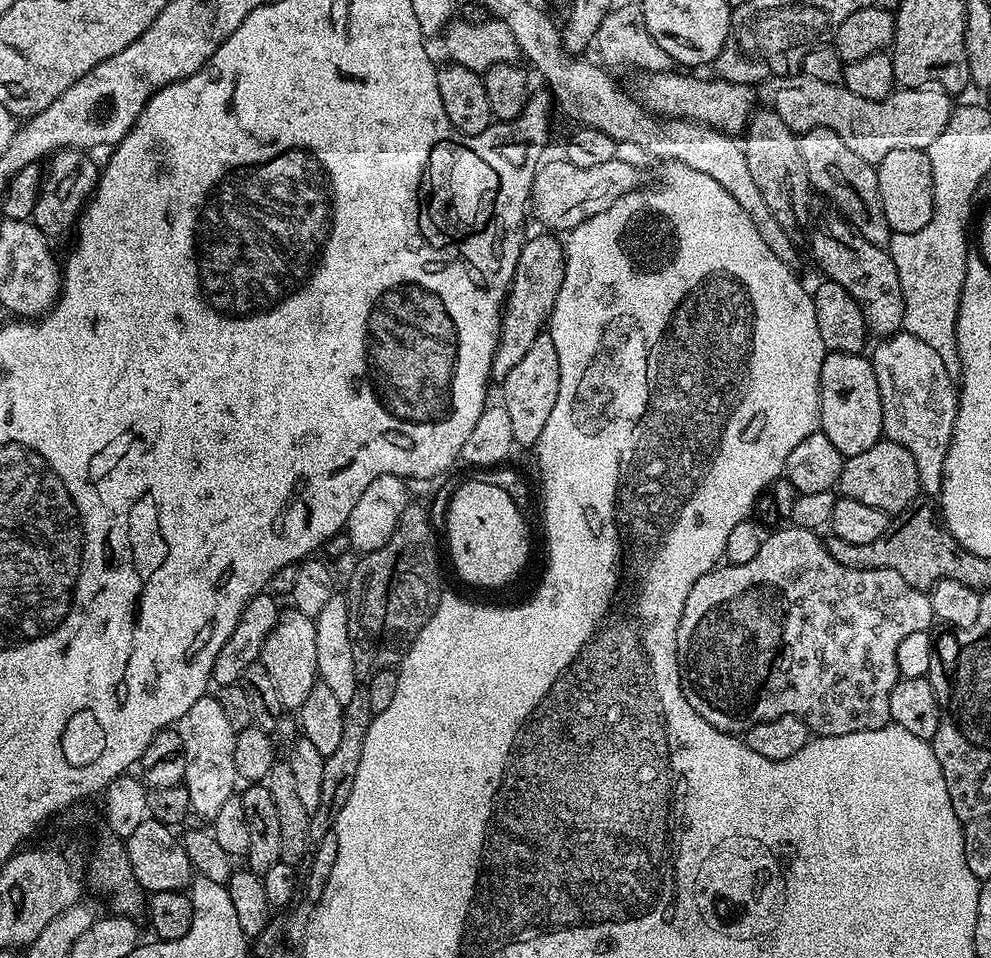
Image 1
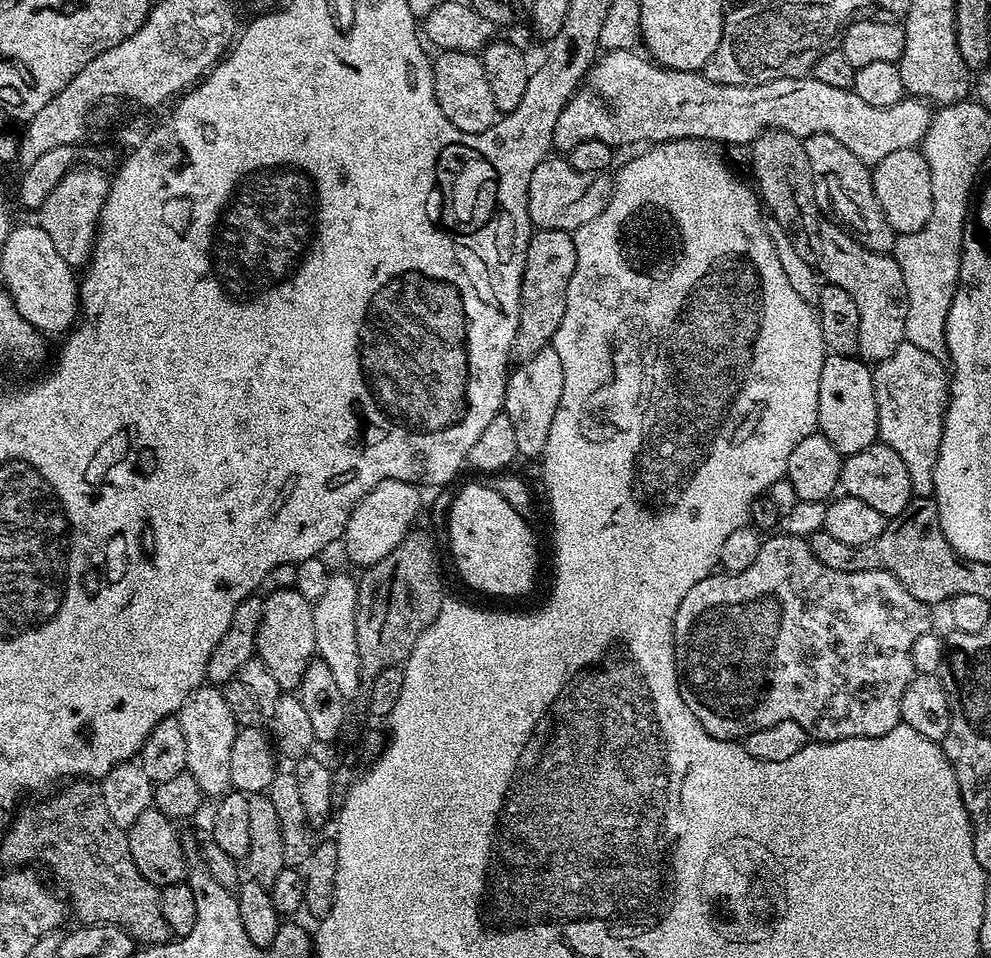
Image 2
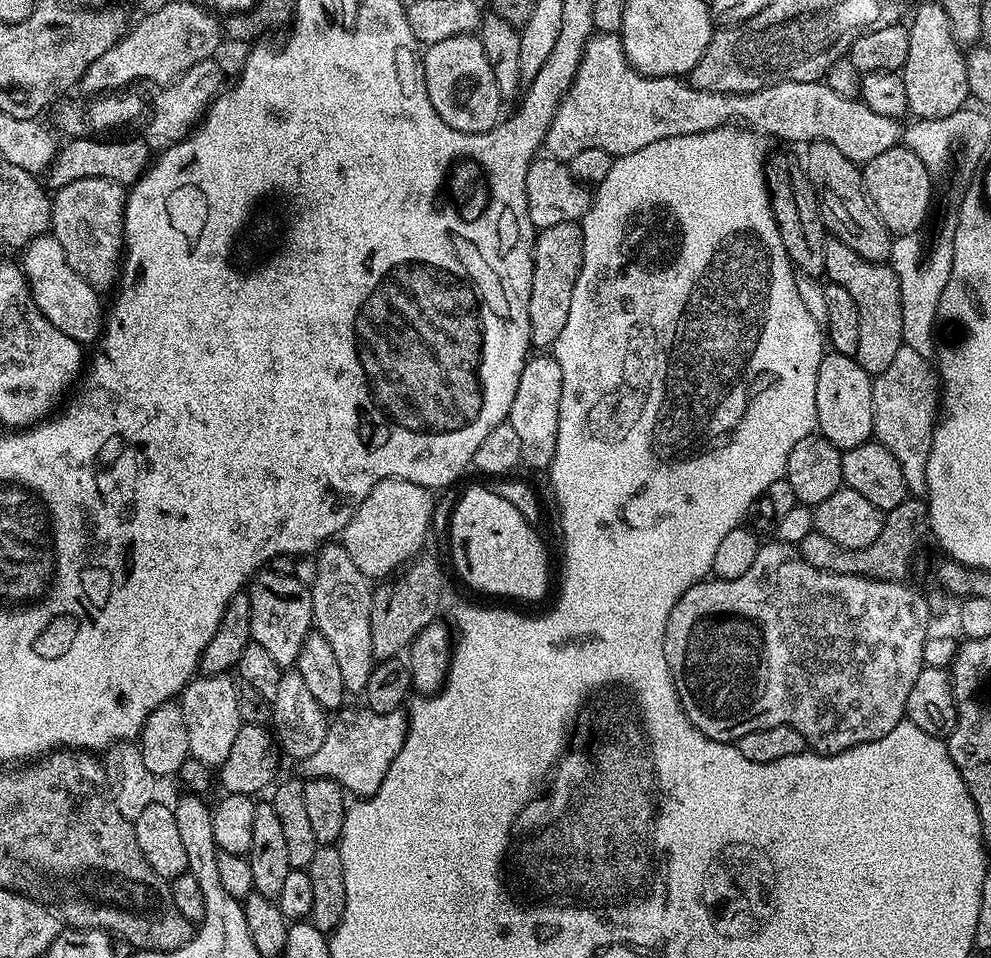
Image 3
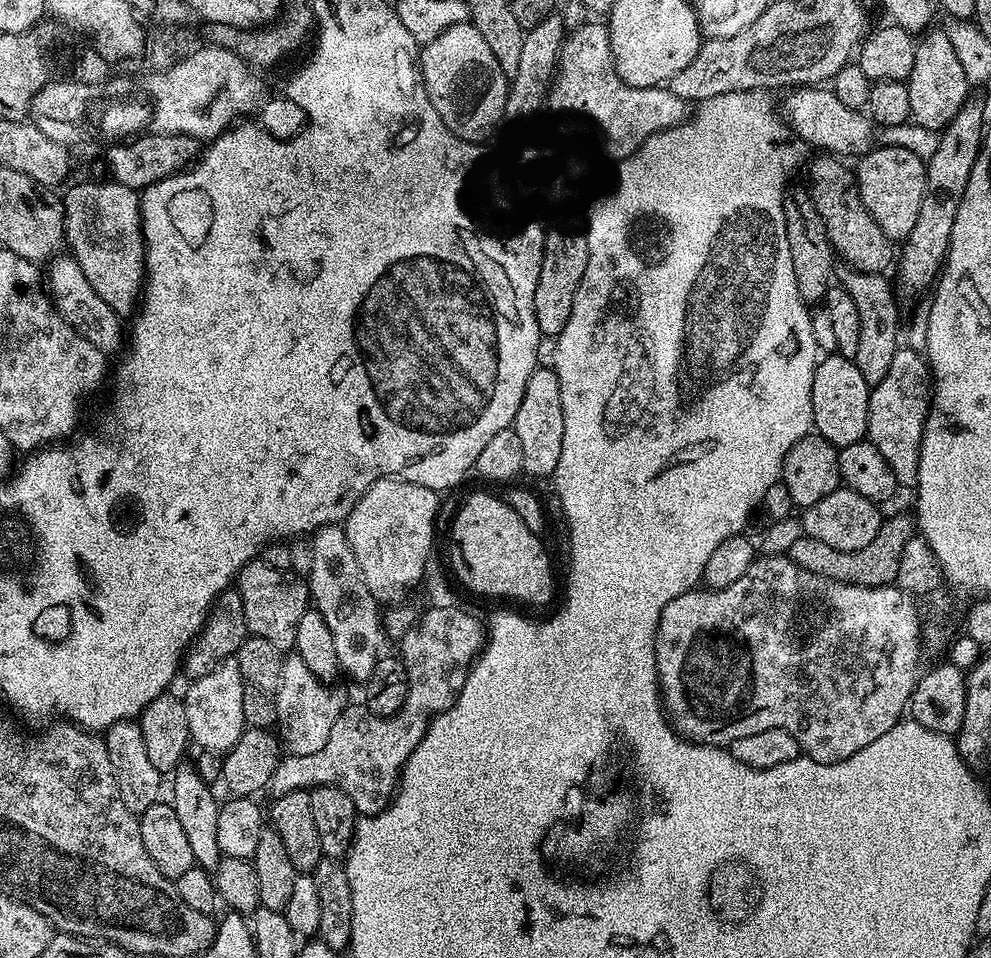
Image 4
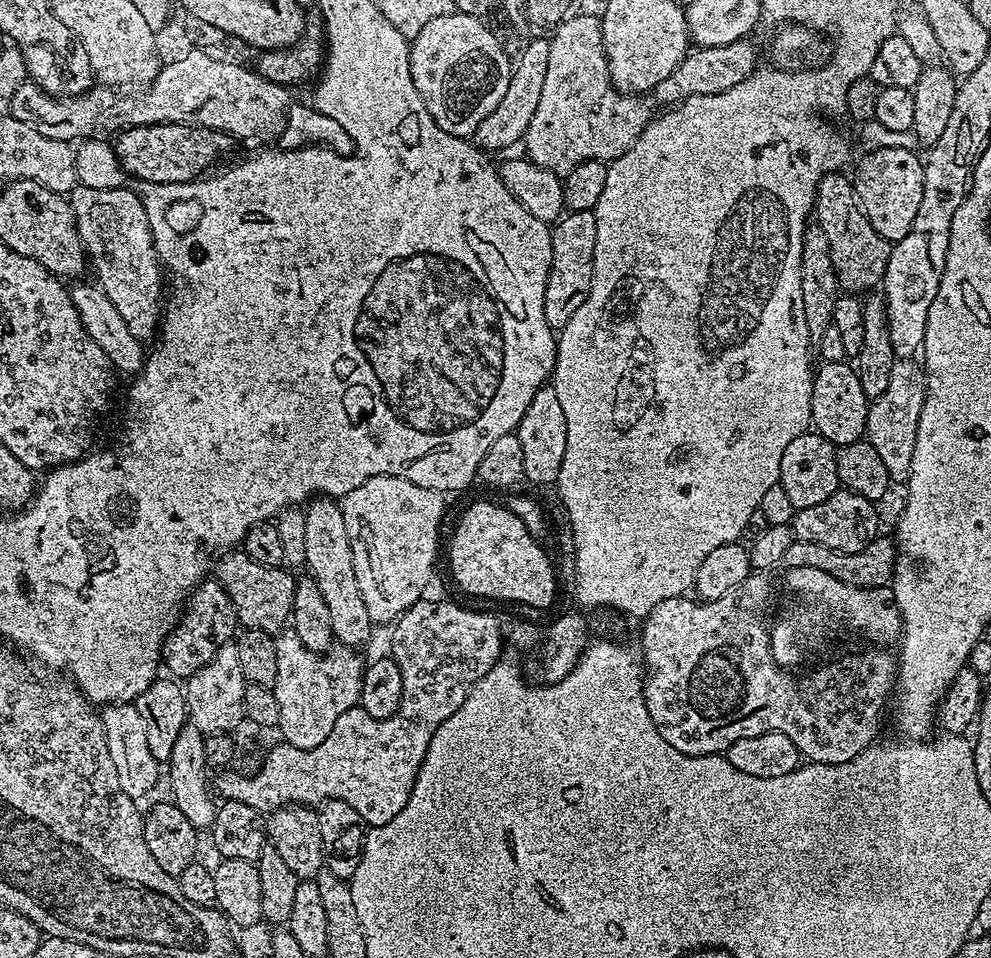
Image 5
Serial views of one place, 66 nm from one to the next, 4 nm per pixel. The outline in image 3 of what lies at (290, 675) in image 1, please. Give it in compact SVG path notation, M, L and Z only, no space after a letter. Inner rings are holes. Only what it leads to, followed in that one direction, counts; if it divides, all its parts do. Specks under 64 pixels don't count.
M261 570L247 585L246 595L250 598L251 643L263 646L281 670L291 669L302 650L302 642L314 628L311 587L294 575Z

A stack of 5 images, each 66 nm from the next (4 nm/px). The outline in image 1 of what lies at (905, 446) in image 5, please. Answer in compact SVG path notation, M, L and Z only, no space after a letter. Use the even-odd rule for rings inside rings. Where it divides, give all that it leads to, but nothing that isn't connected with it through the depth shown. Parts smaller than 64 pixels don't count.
M901 330L893 336L883 337L877 344L880 345L870 352L870 359L874 366L874 378L878 378L878 394L882 398L884 436L898 442L898 446L906 446L906 450L910 450L914 462L918 465L921 493L928 498L939 497L944 481L946 454L950 450L956 411L960 405L957 381L950 374L950 370L946 370L937 352L931 346L926 346L922 338L914 338L914 334Z

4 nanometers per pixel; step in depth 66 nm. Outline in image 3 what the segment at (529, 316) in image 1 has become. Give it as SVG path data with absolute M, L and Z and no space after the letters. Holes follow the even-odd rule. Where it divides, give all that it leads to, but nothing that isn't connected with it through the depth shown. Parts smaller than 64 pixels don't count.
M558 222L558 226L541 228L536 234L534 246L534 278L530 290L530 338L532 348L551 349L562 334L566 318L570 318L570 298L574 294L574 282L582 270L582 230L577 222Z

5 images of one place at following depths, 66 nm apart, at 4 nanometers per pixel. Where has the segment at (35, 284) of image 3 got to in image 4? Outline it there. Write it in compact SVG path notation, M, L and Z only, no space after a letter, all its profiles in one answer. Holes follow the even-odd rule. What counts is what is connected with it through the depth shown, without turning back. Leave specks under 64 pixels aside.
M60 254L48 266L48 272L46 268L46 291L52 297L52 304L60 313L60 317L71 328L78 330L78 334L82 334L82 338L86 338L86 342L93 344L100 352L111 354L111 352L117 351L116 353L119 353L122 341L126 336L125 329L120 329L121 317L117 316L114 310L110 310L110 306L106 306L106 302L102 302L102 298L98 298L98 294L94 294L90 282L86 282L86 274L82 274L78 262L72 259L71 255Z

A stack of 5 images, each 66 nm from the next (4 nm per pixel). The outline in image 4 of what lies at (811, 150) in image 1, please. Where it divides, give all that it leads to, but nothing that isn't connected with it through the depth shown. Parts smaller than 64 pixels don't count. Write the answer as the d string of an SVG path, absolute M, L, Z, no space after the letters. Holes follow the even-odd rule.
M835 154L817 156L820 157L813 162L812 169L808 172L807 187L826 226L826 234L833 249L849 268L857 268L859 272L887 273L887 268L894 264L894 242L889 236L882 234L882 226L878 226L870 210L866 210L856 185L855 171L851 167L847 168L844 165L847 163Z

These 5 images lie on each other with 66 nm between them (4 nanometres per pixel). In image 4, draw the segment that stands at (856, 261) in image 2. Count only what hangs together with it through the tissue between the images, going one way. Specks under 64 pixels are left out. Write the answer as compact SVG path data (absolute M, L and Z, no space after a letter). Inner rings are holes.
M847 266L837 267L834 273L839 287L846 289L850 298L854 298L858 306L858 314L862 325L858 341L858 354L855 361L858 370L862 370L862 378L866 378L869 386L882 382L886 373L890 370L890 362L898 347L898 341L902 336L902 324L900 328L900 308L896 305L897 289L887 279L887 275L878 272L859 272L857 268Z

